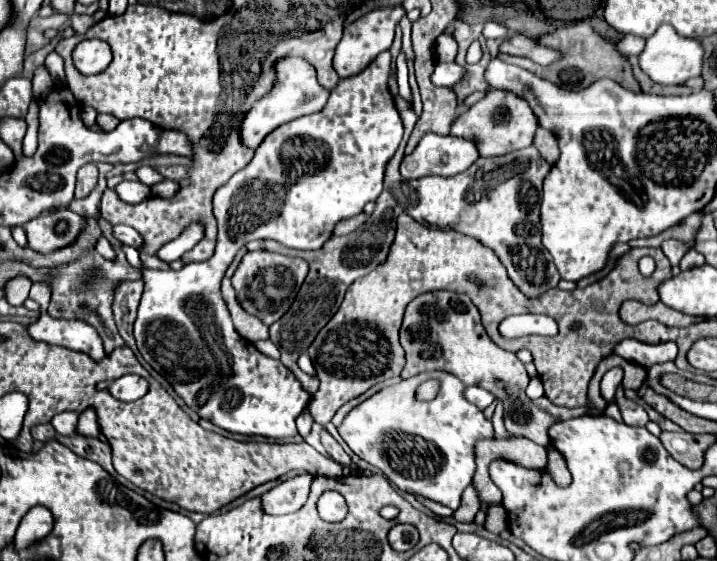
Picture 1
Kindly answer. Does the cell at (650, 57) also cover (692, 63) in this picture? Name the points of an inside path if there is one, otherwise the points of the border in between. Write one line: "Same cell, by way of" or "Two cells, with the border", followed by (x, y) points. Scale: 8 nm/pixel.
Same cell, by way of (684, 51)

